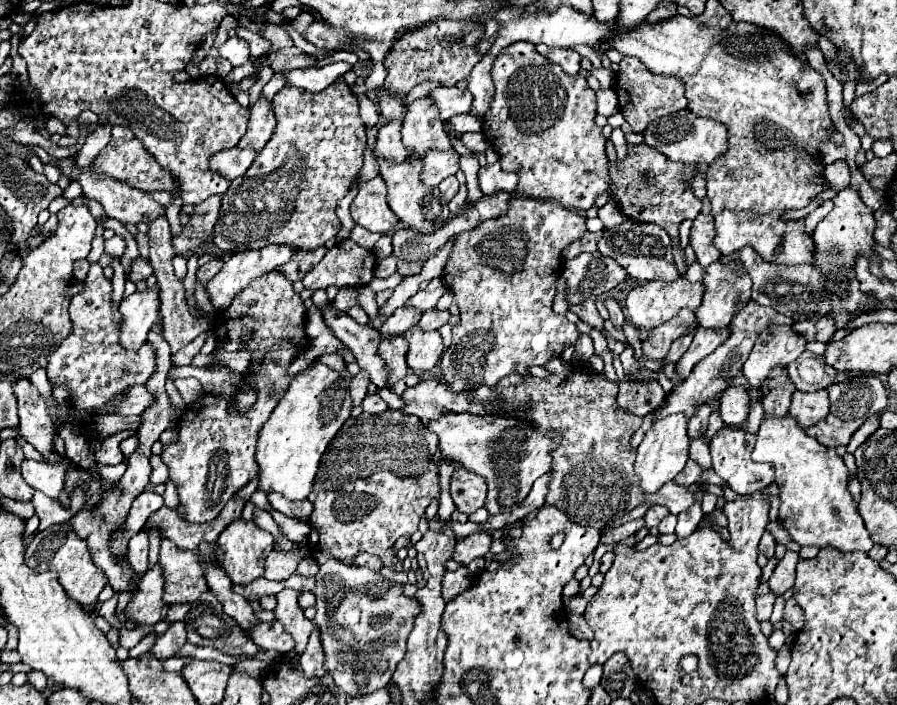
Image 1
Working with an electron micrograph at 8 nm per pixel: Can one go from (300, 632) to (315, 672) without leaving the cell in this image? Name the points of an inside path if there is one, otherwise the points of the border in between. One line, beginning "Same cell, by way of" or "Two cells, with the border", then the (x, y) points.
Two cells, with the border (300, 655), (303, 654), (303, 652), (305, 651), (310, 635), (315, 631), (316, 627)

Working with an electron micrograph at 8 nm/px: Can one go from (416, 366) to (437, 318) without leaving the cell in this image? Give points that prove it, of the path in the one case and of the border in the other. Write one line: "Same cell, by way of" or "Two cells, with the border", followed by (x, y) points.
Two cells, with the border (417, 325), (421, 330), (424, 330), (425, 332), (437, 331)

